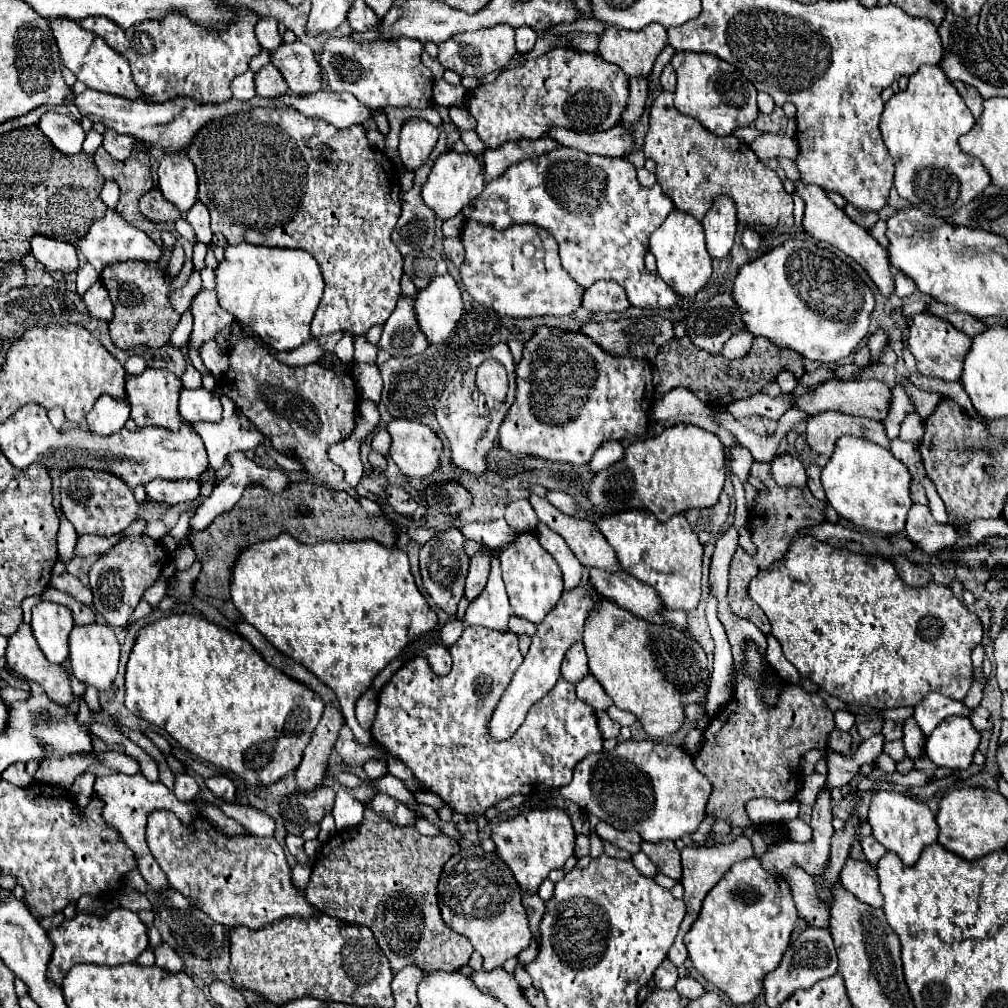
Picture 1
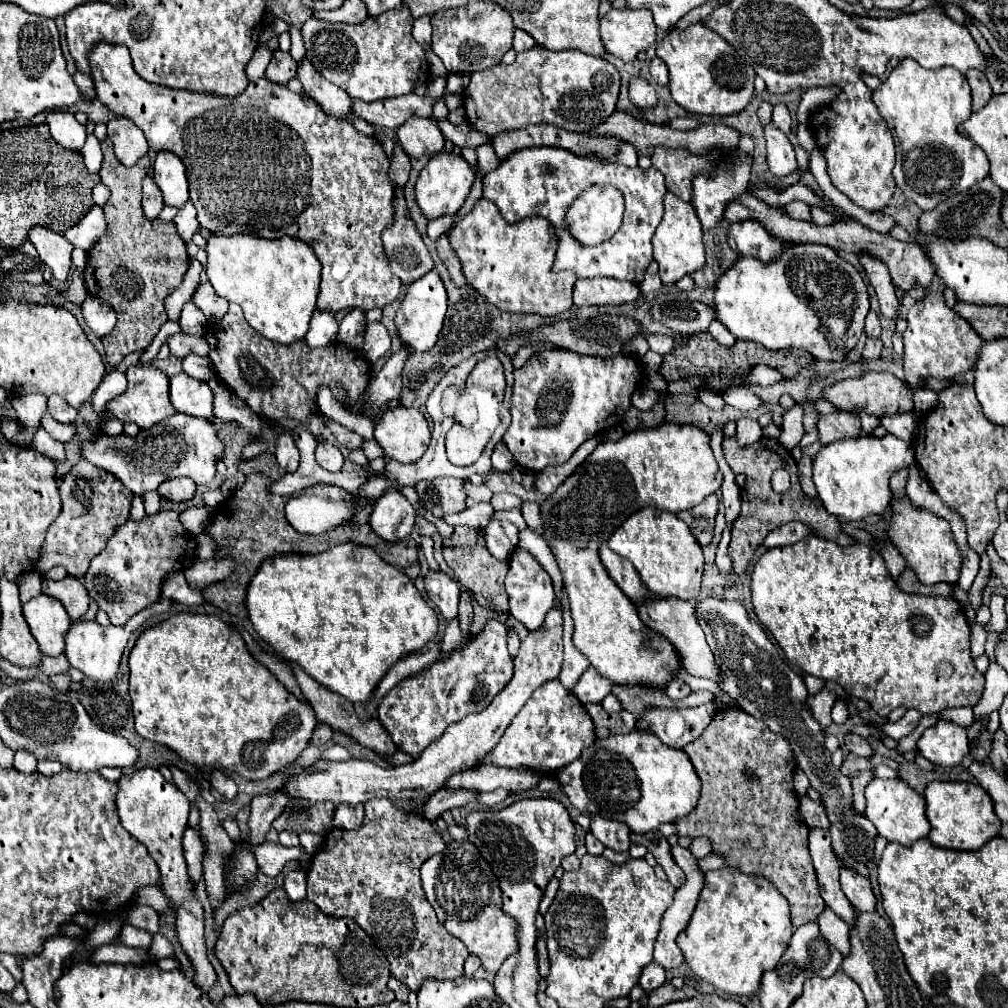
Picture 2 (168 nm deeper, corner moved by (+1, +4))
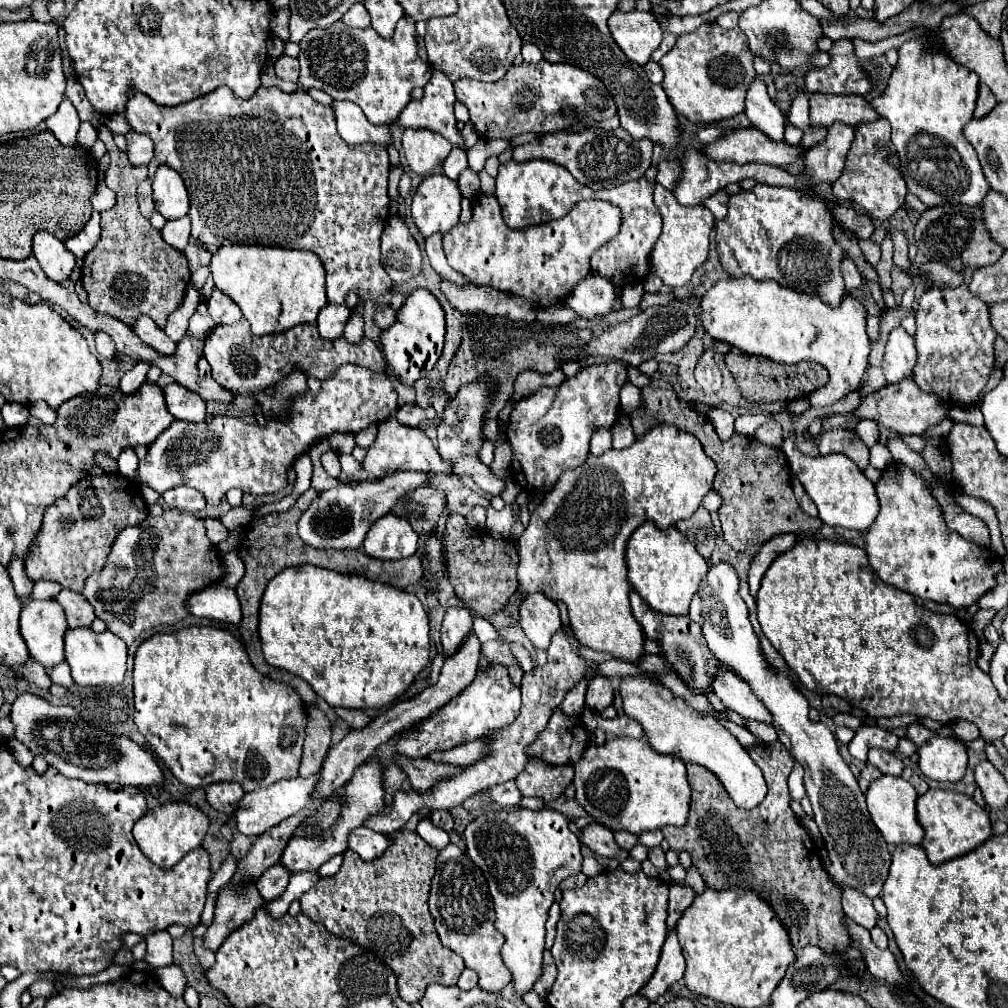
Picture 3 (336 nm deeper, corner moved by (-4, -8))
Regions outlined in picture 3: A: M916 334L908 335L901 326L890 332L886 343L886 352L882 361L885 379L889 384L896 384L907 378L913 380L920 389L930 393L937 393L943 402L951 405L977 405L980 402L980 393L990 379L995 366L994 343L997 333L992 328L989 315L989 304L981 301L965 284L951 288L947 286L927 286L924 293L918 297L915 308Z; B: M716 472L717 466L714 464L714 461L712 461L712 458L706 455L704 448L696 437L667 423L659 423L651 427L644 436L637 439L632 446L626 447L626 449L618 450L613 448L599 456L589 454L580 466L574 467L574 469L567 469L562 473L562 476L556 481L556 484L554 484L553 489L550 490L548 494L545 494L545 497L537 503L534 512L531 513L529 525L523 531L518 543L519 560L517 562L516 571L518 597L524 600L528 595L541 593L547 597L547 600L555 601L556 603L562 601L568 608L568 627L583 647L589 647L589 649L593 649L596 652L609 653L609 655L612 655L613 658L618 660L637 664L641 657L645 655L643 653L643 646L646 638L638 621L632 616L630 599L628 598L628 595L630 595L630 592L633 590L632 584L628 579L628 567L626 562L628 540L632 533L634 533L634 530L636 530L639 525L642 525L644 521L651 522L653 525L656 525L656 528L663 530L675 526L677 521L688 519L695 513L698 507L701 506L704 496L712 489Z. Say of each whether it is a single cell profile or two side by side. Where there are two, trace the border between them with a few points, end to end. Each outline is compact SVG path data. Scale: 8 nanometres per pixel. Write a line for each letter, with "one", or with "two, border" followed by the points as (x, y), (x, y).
A: two, border (914, 336), (917, 359), (912, 372), (913, 377)
B: one

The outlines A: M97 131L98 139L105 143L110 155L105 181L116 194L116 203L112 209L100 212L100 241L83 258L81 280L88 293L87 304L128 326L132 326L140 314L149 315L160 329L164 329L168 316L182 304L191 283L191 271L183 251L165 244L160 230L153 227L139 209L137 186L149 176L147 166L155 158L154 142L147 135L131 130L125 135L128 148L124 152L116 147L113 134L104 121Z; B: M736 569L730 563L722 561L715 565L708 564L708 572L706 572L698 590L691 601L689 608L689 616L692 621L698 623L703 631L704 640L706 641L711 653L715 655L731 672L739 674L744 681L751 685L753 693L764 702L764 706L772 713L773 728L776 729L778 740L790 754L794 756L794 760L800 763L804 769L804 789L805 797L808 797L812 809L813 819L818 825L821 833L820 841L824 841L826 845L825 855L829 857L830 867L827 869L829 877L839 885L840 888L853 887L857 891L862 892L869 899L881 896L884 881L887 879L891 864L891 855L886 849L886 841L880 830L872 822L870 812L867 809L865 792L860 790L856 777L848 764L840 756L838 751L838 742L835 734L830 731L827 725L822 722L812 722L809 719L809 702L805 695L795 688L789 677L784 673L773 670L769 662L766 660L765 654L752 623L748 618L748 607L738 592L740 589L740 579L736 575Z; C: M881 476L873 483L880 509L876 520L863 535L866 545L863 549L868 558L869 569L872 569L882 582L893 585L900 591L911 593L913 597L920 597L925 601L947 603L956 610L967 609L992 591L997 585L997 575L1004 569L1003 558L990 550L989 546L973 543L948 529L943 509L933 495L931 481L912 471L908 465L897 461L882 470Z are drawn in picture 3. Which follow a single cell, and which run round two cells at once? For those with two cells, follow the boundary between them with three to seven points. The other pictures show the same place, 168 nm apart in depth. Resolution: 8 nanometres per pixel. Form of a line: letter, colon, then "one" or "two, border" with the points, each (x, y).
A: two, border (126, 152), (127, 158), (133, 164), (143, 164), (146, 166)
B: one
C: one

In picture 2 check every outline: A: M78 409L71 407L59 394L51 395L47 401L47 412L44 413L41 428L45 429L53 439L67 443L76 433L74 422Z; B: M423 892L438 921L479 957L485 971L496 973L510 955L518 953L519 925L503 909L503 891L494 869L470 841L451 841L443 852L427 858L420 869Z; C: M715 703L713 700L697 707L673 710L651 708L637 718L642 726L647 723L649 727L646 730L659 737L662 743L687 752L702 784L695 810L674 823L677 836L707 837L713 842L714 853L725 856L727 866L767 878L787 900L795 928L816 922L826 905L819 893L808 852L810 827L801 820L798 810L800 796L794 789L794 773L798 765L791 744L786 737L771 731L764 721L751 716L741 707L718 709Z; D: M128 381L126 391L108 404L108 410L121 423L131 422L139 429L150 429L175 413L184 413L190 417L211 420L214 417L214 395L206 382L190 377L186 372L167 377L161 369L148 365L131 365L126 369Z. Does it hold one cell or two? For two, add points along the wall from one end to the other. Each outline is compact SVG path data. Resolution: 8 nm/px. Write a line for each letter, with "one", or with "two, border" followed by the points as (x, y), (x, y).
A: two, border (47, 412), (60, 422), (73, 423)
B: one
C: two, border (718, 709), (702, 732), (691, 742), (687, 743), (682, 750)
D: two, border (170, 378), (168, 393), (170, 402), (177, 411)

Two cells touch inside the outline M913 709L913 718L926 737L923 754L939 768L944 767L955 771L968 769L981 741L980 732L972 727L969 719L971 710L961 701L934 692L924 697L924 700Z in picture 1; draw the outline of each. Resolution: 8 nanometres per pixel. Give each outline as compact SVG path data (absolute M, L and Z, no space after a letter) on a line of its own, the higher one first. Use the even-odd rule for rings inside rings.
M934 692L924 697L924 700L913 709L913 718L925 737L929 737L932 731L951 715L971 716L971 710L965 707L961 701Z
M951 715L926 737L923 754L939 768L966 770L978 749L980 736L969 717Z

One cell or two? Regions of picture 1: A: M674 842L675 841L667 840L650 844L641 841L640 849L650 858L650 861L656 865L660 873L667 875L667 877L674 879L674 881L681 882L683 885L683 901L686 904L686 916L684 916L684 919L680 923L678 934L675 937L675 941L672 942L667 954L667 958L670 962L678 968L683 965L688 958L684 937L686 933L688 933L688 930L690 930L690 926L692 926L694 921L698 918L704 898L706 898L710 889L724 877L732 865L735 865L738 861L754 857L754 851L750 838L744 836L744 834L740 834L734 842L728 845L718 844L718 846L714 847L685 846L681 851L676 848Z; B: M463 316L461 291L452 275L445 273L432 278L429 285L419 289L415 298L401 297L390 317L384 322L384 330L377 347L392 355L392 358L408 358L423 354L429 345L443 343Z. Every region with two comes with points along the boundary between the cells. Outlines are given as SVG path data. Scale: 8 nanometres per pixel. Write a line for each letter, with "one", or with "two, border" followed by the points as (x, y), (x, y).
A: two, border (681, 851), (680, 866), (681, 881)
B: two, border (414, 298), (413, 313), (417, 325), (429, 344)

